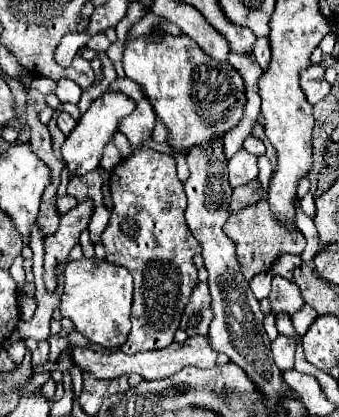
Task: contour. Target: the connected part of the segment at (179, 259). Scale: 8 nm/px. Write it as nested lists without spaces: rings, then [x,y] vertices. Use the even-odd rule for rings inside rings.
[[[117,78],[111,82],[109,90],[121,92],[137,102],[137,110],[119,122],[119,132],[129,138],[135,154],[127,160],[121,160],[109,174],[109,188],[115,208],[101,236],[101,244],[107,252],[105,260],[125,266],[133,276],[133,328],[121,350],[125,354],[135,354],[165,348],[173,342],[181,314],[199,282],[193,256],[201,252],[201,244],[193,238],[183,216],[187,198],[175,172],[175,158],[171,154],[161,154],[139,146],[143,140],[151,138],[151,130],[155,128],[153,108],[149,106],[141,86],[129,78]]]

